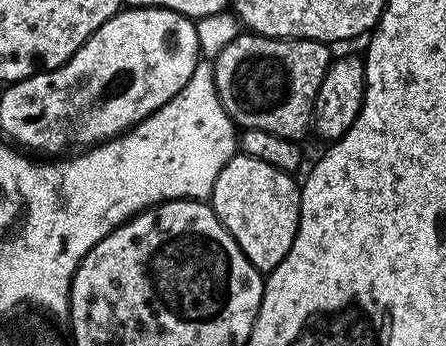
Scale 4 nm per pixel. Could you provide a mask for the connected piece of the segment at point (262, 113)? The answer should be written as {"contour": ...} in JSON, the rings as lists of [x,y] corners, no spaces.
{"contour":[[[242,33],[235,37],[235,41],[231,41],[231,45],[227,45],[227,49],[223,49],[223,53],[219,53],[217,59],[212,60],[219,101],[238,128],[263,129],[279,137],[300,140],[300,135],[305,130],[308,132],[313,122],[315,97],[331,62],[329,51],[326,44],[310,39],[269,39],[266,35]]]}

